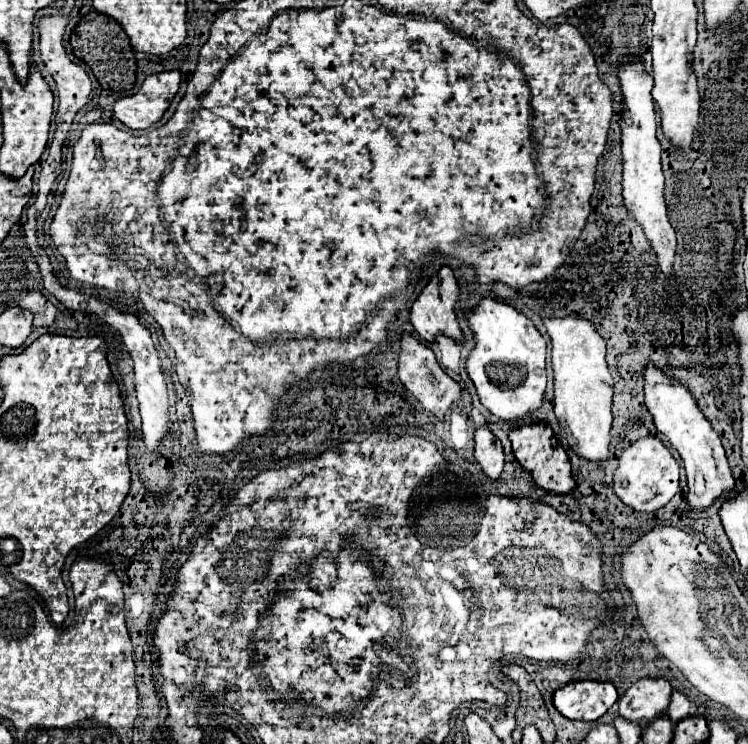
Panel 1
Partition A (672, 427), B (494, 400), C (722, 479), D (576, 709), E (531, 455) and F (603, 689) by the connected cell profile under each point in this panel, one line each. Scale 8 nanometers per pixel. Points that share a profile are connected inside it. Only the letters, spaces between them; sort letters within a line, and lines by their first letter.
A C
B
D F
E

